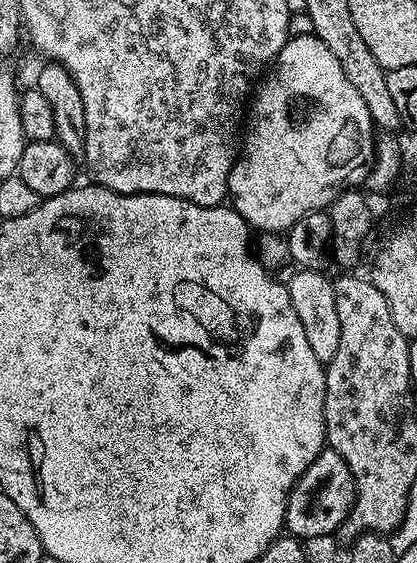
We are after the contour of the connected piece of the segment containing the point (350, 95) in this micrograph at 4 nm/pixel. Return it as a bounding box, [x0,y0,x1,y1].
[227,35,375,234]

